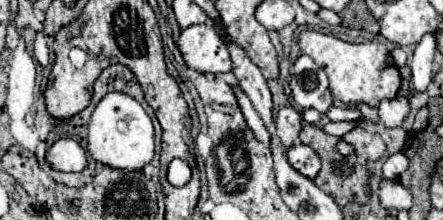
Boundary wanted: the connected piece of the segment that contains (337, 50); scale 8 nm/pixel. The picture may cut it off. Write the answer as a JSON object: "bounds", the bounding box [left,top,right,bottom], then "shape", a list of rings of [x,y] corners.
{"bounds":[299,30,401,106],"shape":[[[305,30],[299,34],[299,48],[303,54],[311,56],[317,66],[321,66],[329,78],[329,88],[337,100],[343,104],[369,104],[379,106],[383,98],[393,98],[399,90],[401,76],[389,50],[381,42],[369,44],[349,44],[335,36]]]}

